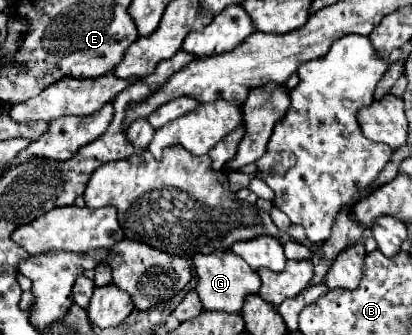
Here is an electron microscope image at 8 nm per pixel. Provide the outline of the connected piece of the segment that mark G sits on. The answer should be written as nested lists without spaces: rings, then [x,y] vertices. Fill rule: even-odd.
[[[230,249],[228,251],[212,251],[208,255],[196,255],[194,257],[194,271],[198,277],[196,293],[198,293],[204,309],[238,313],[244,305],[244,299],[250,293],[258,293],[258,289],[260,289],[258,273],[244,259],[234,255]]]

